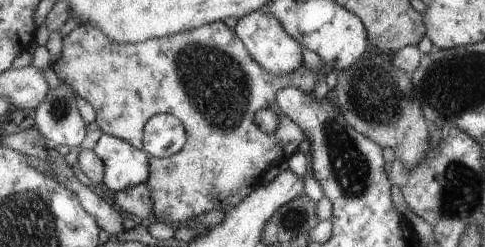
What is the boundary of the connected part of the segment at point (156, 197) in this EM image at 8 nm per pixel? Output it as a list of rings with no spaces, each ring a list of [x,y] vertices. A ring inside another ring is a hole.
[[[222,21],[137,44],[120,43],[94,25],[80,25],[64,37],[62,43],[61,56],[55,61],[57,77],[66,81],[93,107],[96,111],[95,122],[102,133],[124,138],[142,150],[146,124],[155,115],[175,115],[188,127],[188,145],[170,157],[153,157],[151,176],[147,181],[152,190],[154,216],[158,221],[174,227],[187,224],[188,219],[200,217],[214,209],[224,213],[232,211],[262,186],[264,173],[268,169],[298,153],[306,133],[294,120],[278,110],[277,93],[290,85],[300,87],[306,93],[314,93],[318,81],[334,71],[326,64],[323,71],[312,71],[302,65],[292,73],[274,75],[256,63],[238,34]],[[262,109],[274,109],[280,117],[280,125],[272,135],[262,131],[262,127],[256,123],[256,113]]]

